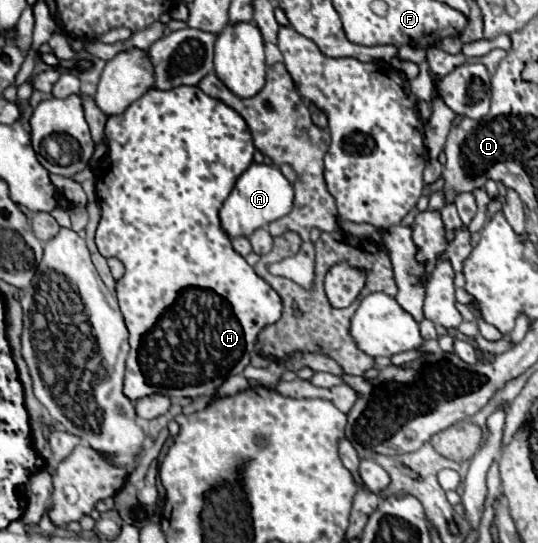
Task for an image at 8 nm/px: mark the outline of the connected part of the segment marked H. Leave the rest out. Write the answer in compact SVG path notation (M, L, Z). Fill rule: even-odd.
M179 86L167 92L161 90L149 90L145 92L139 100L135 100L123 114L109 116L107 126L105 126L105 142L109 148L107 162L109 168L107 172L97 172L97 198L101 206L101 220L99 228L95 234L97 248L103 256L113 256L119 258L125 266L125 274L121 280L117 280L117 300L119 308L127 320L127 330L129 330L129 346L131 352L127 356L127 370L125 370L125 384L123 384L123 394L129 400L139 400L151 394L163 394L169 398L195 398L201 394L215 394L217 388L235 374L241 374L245 366L249 366L249 356L253 352L253 342L257 334L269 326L275 324L281 314L283 314L283 302L279 294L255 274L255 270L241 258L233 248L229 238L225 238L225 232L221 230L217 212L223 206L225 198L231 194L235 188L237 178L253 164L253 136L245 124L245 120L229 108L225 102L207 96L201 92L197 86Z

